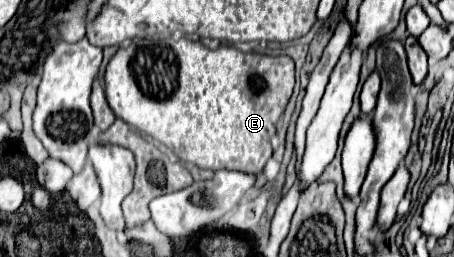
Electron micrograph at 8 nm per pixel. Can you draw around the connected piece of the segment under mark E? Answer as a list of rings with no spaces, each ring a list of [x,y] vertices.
[[[134,38],[132,44],[128,48],[118,48],[118,52],[114,54],[114,58],[110,60],[108,68],[106,68],[106,100],[108,106],[112,108],[112,112],[124,120],[126,124],[130,124],[132,128],[138,128],[140,132],[152,136],[154,140],[162,142],[164,146],[168,146],[182,162],[190,162],[196,164],[198,168],[208,168],[208,170],[238,170],[238,172],[246,172],[246,174],[254,174],[258,176],[264,168],[264,164],[268,162],[268,158],[272,156],[272,138],[276,134],[276,122],[282,118],[286,104],[292,96],[294,90],[294,60],[290,56],[260,56],[260,54],[244,54],[240,50],[236,50],[234,46],[220,46],[216,50],[206,48],[202,42],[192,42],[188,38]]]

